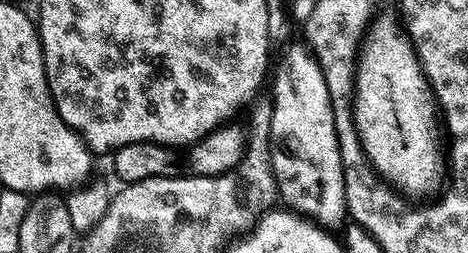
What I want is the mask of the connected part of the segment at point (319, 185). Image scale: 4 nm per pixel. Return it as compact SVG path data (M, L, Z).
M294 44L284 49L284 58L277 69L275 66L271 78L268 119L270 177L276 186L279 200L291 212L301 214L329 231L336 231L336 228L339 230L345 224L348 208L330 91L326 91L326 79L316 58L305 46L303 49Z

